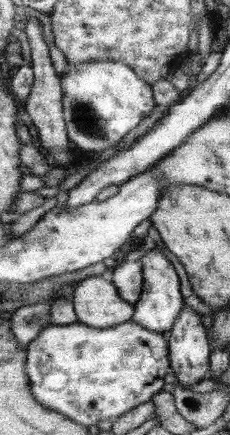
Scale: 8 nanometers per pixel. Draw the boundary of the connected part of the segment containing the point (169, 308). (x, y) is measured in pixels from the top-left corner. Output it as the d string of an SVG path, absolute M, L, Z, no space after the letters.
M146 242L143 247L147 253L139 260L144 266L145 283L141 298L134 304L132 321L141 324L143 328L151 332L168 334L174 328L176 320L181 315L181 310L185 307L183 296L179 292L179 278L173 270L169 258L165 257L158 249L155 249L153 244Z

